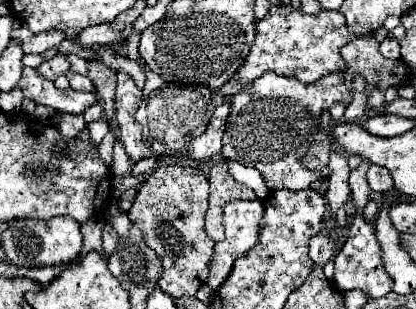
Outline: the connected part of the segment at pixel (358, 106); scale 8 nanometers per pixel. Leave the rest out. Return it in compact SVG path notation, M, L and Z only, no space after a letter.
M355 75L355 97L347 105L345 121L361 121L365 117L365 109L367 109L367 95L363 95L363 79Z

